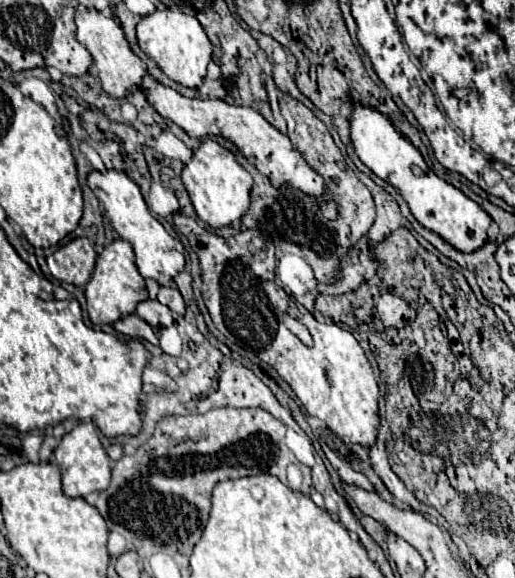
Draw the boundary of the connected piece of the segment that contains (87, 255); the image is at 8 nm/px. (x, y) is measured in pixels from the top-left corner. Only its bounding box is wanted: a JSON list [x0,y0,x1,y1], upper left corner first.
[35,237,96,287]

